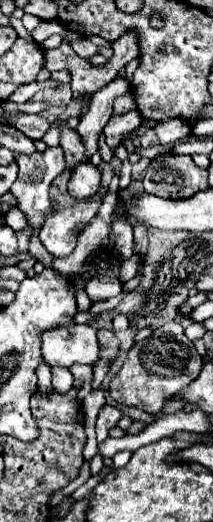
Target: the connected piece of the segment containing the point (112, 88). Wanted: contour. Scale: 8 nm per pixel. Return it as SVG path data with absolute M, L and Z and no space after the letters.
M118 75L114 81L110 81L108 85L104 85L100 91L96 91L92 95L92 105L90 105L88 113L80 119L80 125L78 125L78 133L86 145L88 157L98 149L98 145L96 145L98 135L112 115L114 99L124 95L128 89L130 89L130 83L126 81L126 77Z

